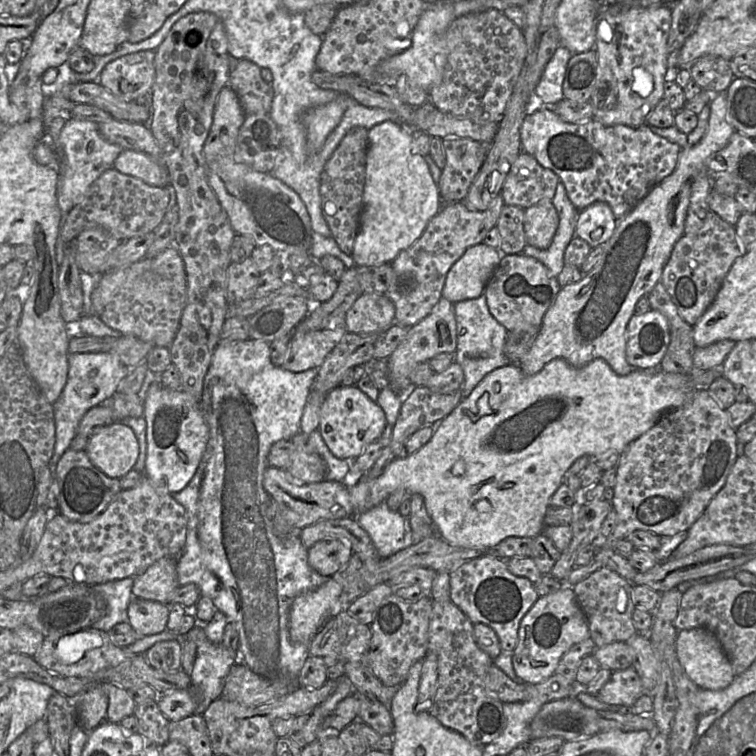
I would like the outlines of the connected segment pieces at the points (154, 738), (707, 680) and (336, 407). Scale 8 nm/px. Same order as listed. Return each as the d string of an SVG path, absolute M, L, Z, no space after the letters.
M154 700L137 704L133 715L137 719L138 734L158 747L163 747L169 741L170 721L161 713Z
M705 628L678 631L676 655L687 676L701 689L724 689L735 677L718 638Z
M339 385L329 391L322 402L318 430L334 456L352 462L369 444L380 438L386 425L385 413L377 402L372 401L356 385Z

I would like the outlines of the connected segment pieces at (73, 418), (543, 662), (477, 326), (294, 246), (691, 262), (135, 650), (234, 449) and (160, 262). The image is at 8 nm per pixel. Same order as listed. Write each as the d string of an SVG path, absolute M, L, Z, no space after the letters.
M108 353L69 354L67 381L61 395L53 404L55 445L53 456L48 464L52 473L62 455L69 449L84 415L93 407L107 401L116 392L120 382L129 371L130 369L123 365L117 356Z
M564 584L557 592L539 597L522 618L518 643L512 654L515 673L524 682L541 683L555 673L561 658L574 644L588 638L589 626L573 586Z
M484 293L478 298L455 303L454 313L457 330L454 361L464 372L464 381L459 391L462 398L465 398L488 373L510 363L505 354L508 331L491 315Z
M229 85L225 86L217 97L213 122L203 147L209 185L236 235L250 237L256 246L267 245L274 251L310 255L313 229L299 195L269 173L259 172L234 159L237 137L245 118L238 95Z
M711 210L696 234L679 238L663 268L661 282L685 322L691 326L698 322L713 303L731 266L743 253L735 227Z
M196 622L196 625L186 634L179 634L178 632L171 632L164 630L161 633L144 636L134 642L132 645L127 646L127 650L133 654L145 654L145 652L161 641L175 640L180 643L193 641L196 644L196 658L190 678L192 685L188 688L189 693L196 702L195 715L202 715L209 704L219 699L222 695L225 679L228 676L232 666L238 662L238 653L225 648L222 644L215 644L211 642L205 633L204 625Z
M220 339L204 379L203 394L200 401L200 406L209 427L207 447L198 469L189 484L180 492L171 494L185 508L187 513L186 543L182 553L178 556L177 564L179 587L195 584L199 588L201 597L210 598L218 610L226 615L228 622L235 623L239 633L239 661L254 673L270 681L297 683L304 663L310 656L309 643L298 643L291 640L288 628L289 611L297 596L317 589L330 578L320 575L310 567L308 563L308 548L302 544L298 535L281 537L277 533L273 522L274 511L276 511L275 503L263 486L264 472L269 467L268 453L272 445L281 440L292 440L294 436L301 433L301 418L317 374L318 369L309 369L295 373L283 367L275 366L270 359L270 344L265 341L253 339L230 341Z
M170 247L156 257L144 257L126 268L101 275L91 293L91 314L98 317L108 327L119 332L120 336L134 336L153 344L154 347L169 349L179 330L186 298L184 263L177 249Z

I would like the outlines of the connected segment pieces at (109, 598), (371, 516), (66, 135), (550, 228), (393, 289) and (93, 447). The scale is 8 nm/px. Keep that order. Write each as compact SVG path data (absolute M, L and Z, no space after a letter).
M134 578L109 581L104 584L90 585L106 604L105 615L91 628L109 632L119 623L128 623L128 606L133 597Z
M382 502L357 517L370 536L379 558L386 559L405 548L407 519Z
M67 117L61 131L60 144L65 154L65 170L63 176L58 175L58 206L62 214L61 226L69 212L76 207L90 186L105 171L110 169L117 157L124 150L103 138L98 124L88 120Z
M541 200L525 209L524 231L527 244L547 249L559 225L559 216L551 200Z
M500 194L483 211L470 211L462 202L443 203L421 237L390 263L394 271L394 281L385 296L395 306L396 324L412 327L430 314L442 298L446 276L451 267L468 248L483 243L487 233L496 226L503 206L504 201Z
M117 421L91 436L85 452L91 463L105 475L120 479L137 462L139 443L133 430Z

